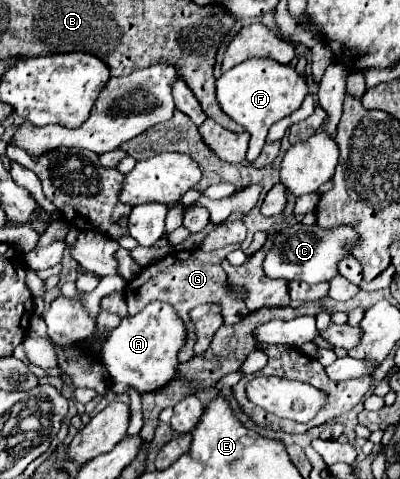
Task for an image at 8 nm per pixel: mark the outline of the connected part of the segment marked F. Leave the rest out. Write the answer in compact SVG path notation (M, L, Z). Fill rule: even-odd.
M247 59L239 63L237 67L225 71L217 81L217 101L219 107L239 125L243 125L251 139L249 139L249 151L247 161L255 161L265 145L267 131L273 123L279 119L291 115L295 109L301 107L305 95L307 95L307 81L305 77L297 75L291 65L273 63L269 59Z

